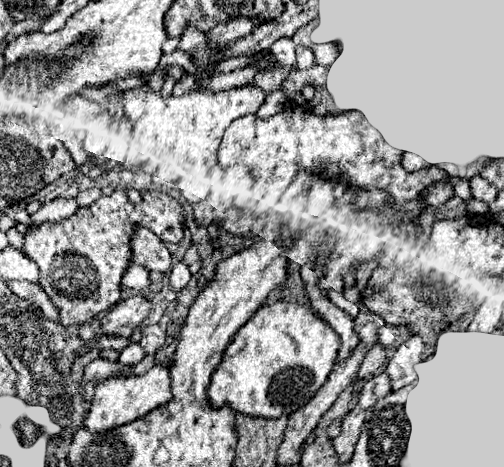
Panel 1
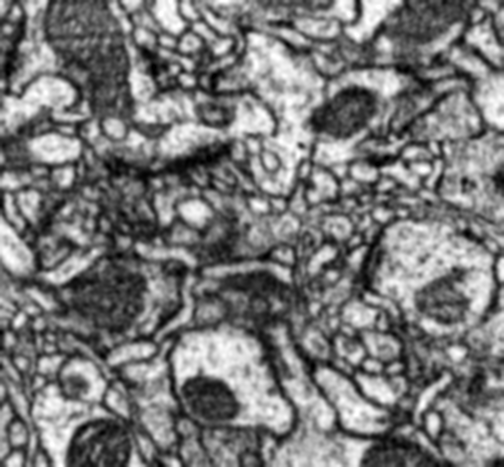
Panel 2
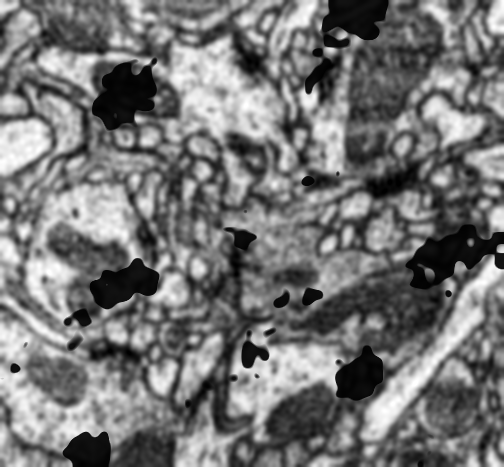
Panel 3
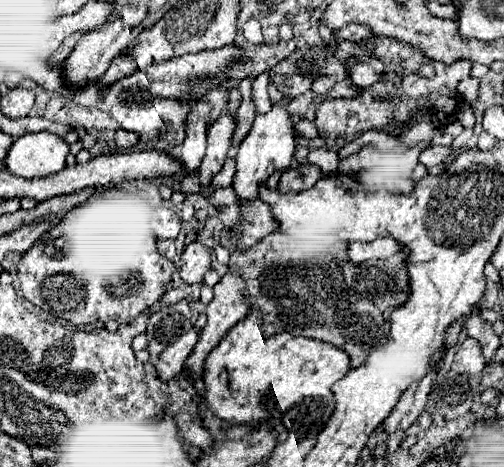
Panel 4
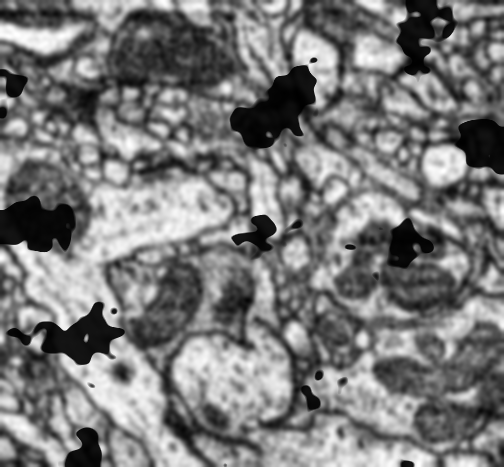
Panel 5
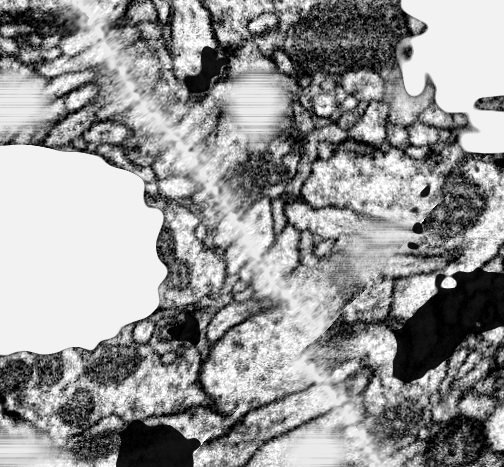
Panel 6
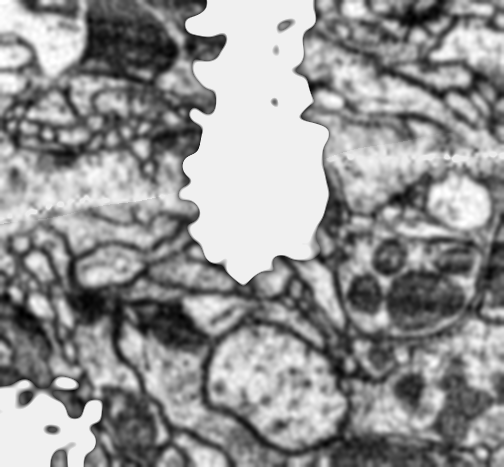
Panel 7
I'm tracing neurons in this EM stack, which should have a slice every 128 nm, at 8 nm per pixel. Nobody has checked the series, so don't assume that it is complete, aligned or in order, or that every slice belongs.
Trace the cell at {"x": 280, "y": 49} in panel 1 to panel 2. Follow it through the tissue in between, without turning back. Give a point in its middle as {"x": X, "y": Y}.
{"x": 190, "y": 44}

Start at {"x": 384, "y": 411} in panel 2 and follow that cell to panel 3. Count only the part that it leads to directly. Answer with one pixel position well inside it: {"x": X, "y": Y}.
{"x": 196, "y": 366}

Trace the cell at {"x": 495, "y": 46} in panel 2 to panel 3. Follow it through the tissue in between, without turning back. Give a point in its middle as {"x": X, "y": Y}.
{"x": 17, "y": 29}

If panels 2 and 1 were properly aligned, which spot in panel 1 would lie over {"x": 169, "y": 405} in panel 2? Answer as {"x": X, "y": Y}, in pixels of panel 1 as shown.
{"x": 322, "y": 395}

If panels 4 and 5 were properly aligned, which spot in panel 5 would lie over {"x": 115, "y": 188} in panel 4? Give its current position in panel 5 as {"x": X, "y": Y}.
{"x": 380, "y": 188}

